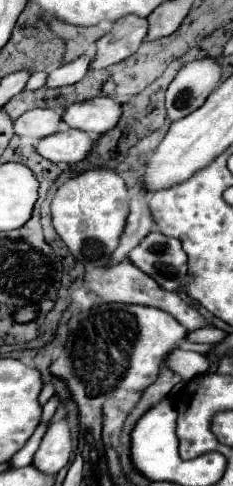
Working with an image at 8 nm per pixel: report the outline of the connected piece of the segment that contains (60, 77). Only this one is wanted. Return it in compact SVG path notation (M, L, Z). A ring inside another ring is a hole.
M77 58L69 64L63 64L63 66L49 72L45 86L47 88L59 88L59 86L75 84L87 74L87 68L89 68L89 58Z

